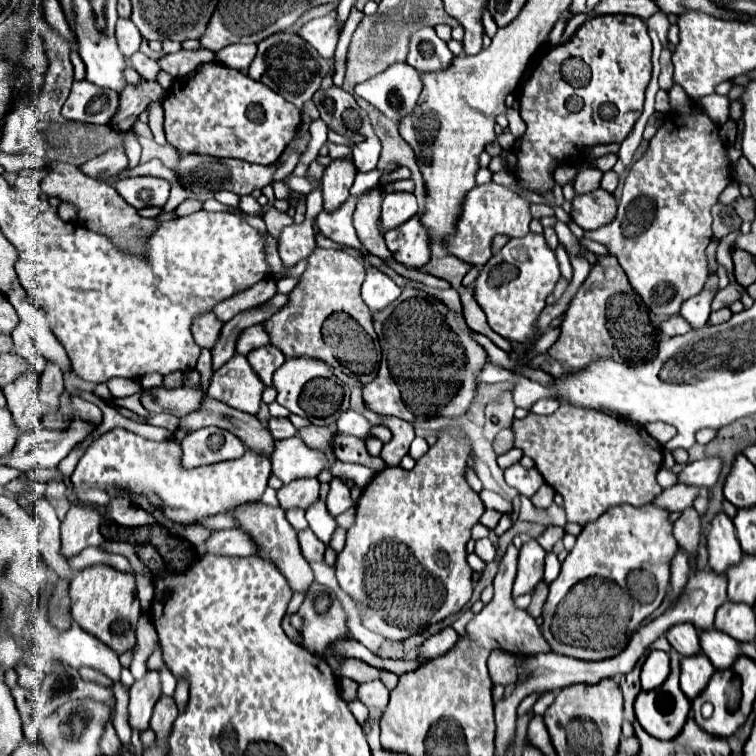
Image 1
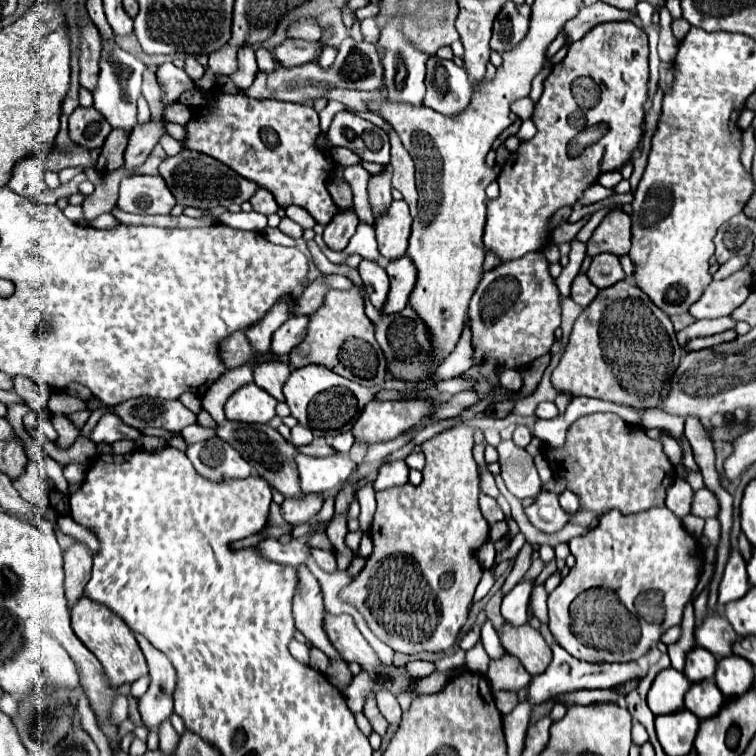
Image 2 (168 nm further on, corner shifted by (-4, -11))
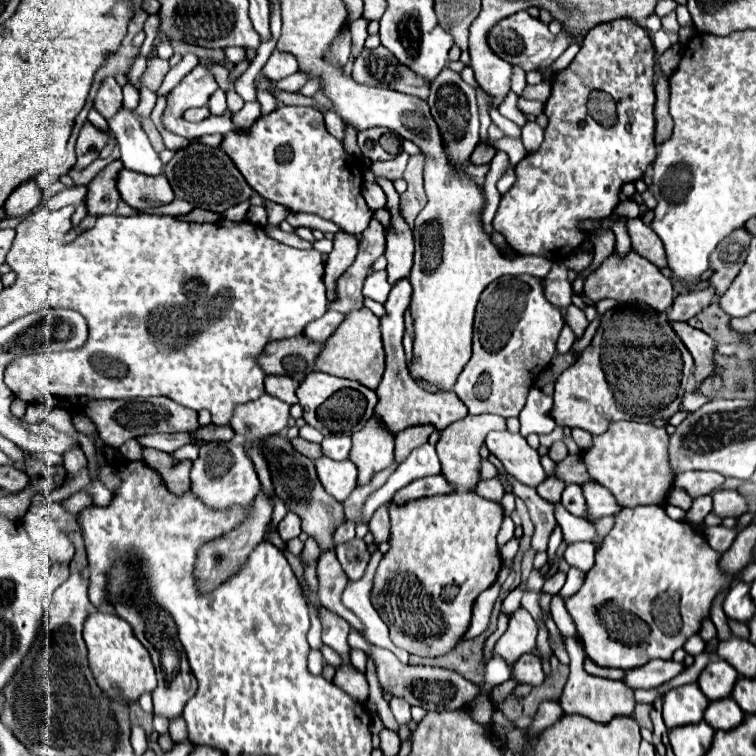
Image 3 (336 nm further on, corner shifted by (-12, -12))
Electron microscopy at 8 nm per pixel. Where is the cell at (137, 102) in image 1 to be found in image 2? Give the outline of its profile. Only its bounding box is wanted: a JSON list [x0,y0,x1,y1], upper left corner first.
[98,129,130,171]

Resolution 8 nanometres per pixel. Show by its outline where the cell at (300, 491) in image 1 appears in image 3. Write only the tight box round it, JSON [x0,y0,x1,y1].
[278,512,300,542]

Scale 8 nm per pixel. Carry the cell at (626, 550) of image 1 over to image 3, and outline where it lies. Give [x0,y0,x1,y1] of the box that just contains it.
[566,506,736,670]

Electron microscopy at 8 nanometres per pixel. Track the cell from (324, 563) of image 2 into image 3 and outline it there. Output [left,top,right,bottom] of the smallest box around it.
[318,552,364,634]

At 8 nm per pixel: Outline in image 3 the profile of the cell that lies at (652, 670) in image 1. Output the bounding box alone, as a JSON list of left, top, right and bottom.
[664,684,708,730]

